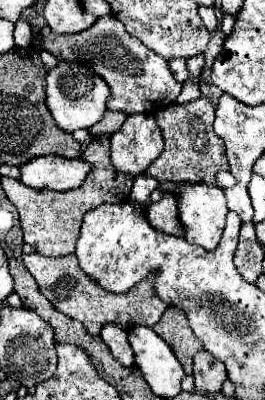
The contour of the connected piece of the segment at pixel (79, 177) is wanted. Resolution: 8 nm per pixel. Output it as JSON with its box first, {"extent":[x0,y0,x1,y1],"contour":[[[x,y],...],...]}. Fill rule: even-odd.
{"extent":[19,155,91,191],"contour":[[[43,155],[35,157],[33,161],[27,161],[19,167],[21,177],[19,181],[41,189],[53,189],[53,191],[69,191],[77,189],[91,173],[91,165],[83,159],[67,159],[67,157],[55,157],[55,155]]]}

